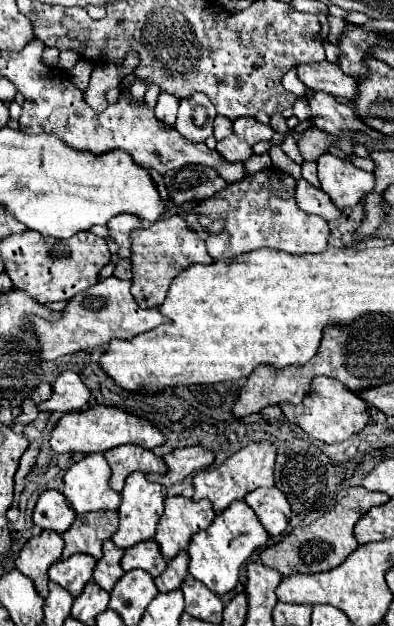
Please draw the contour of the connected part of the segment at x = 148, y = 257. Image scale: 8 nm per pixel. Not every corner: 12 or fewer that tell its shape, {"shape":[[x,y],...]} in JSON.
{"shape":[[182,215],[130,233],[132,295],[158,307],[172,279],[210,263]]}

